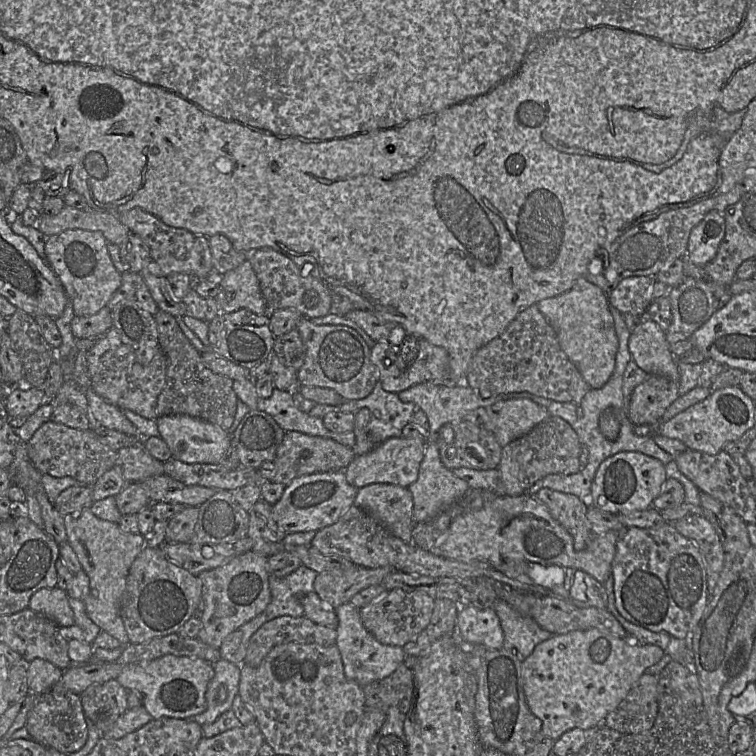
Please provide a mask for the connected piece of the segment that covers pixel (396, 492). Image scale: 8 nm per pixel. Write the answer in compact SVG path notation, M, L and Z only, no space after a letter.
M374 483L358 489L354 505L367 511L393 535L413 543L413 497L406 487Z

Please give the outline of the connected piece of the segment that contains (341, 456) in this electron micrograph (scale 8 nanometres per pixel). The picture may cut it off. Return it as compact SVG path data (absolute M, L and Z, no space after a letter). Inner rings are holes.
M287 431L277 448L274 460L258 469L259 474L266 480L288 485L297 477L318 472L344 469L356 457L351 447L340 444L332 439L311 436L297 431Z

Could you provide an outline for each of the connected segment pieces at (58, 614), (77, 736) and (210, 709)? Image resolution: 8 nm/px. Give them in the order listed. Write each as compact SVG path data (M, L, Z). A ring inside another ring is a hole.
M57 587L42 588L35 592L29 600L28 609L44 615L59 628L73 625L73 611L67 601L66 591Z
M50 690L38 695L38 702L28 713L25 724L30 738L61 753L79 751L88 738L88 726L80 696L72 693L51 693Z
M221 658L213 667L215 674L205 695L207 708L192 717L200 726L215 722L221 714L231 710L235 696L239 695L241 665Z

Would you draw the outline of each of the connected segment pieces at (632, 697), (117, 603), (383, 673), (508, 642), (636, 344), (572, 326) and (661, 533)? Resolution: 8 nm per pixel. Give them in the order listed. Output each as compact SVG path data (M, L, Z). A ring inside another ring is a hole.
M644 673L604 722L620 733L640 734L652 728L657 712L658 675Z
M89 509L80 514L64 516L64 524L67 542L89 578L89 593L83 601L87 616L102 631L116 638L122 645L129 644L130 640L121 618L121 599L132 563L147 547L144 536L140 533L124 533L118 523L102 520Z
M347 602L335 608L335 612L338 617L335 645L341 655L345 676L349 680L365 686L388 677L404 662L406 654L403 648L379 642L363 625L359 608Z
M497 598L492 608L495 610L504 632L502 648L516 649L517 656L521 660L527 658L536 645L552 636L530 616L520 614L502 599Z
M649 318L631 331L628 340L632 360L648 375L663 376L674 382L680 381L677 359L669 350L665 332Z
M578 278L567 292L536 303L554 329L560 348L591 388L602 387L615 368L618 338L609 311L608 295L585 278Z
M662 523L652 528L625 528L616 544L612 561L615 606L627 621L652 632L667 632L671 637L690 637L708 603L706 570L697 545L673 527Z

